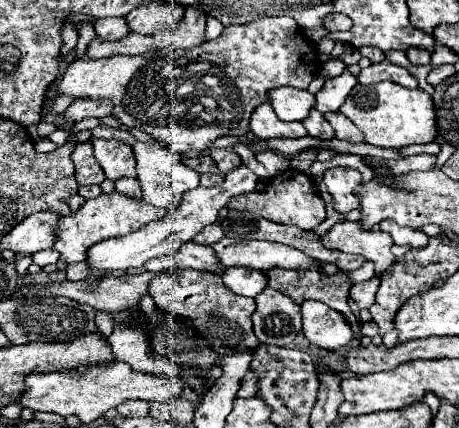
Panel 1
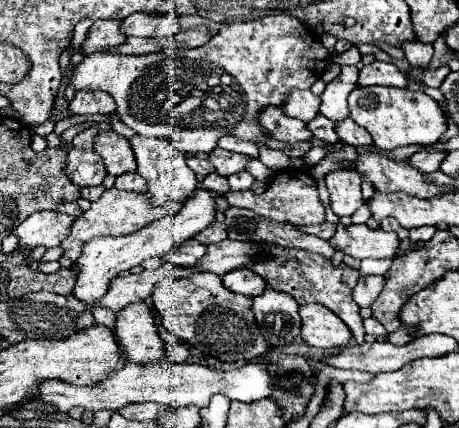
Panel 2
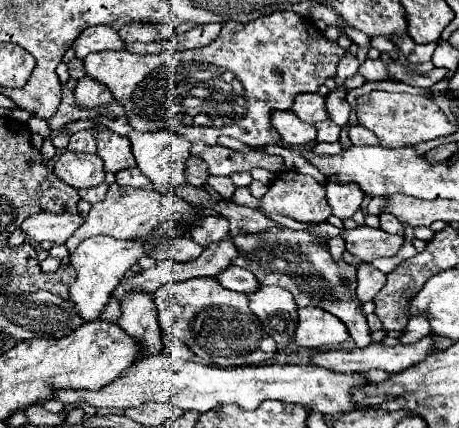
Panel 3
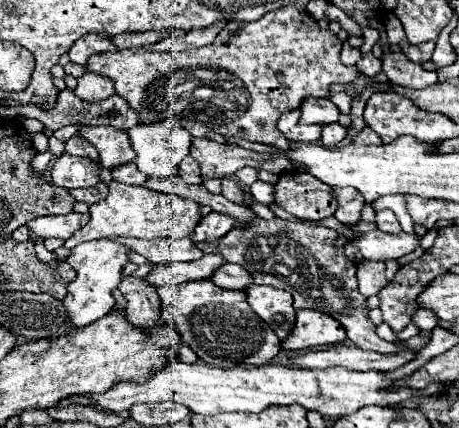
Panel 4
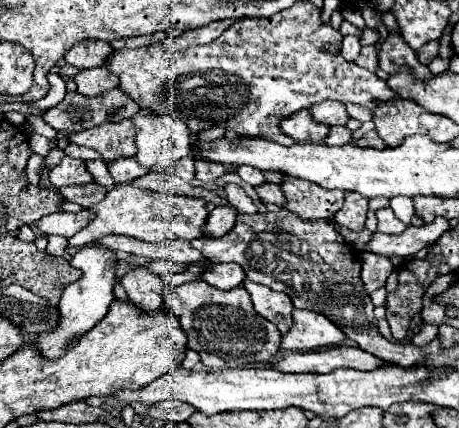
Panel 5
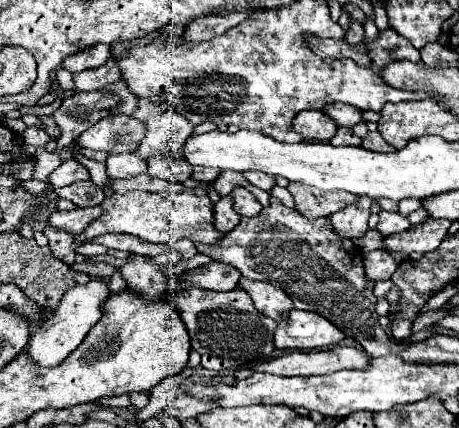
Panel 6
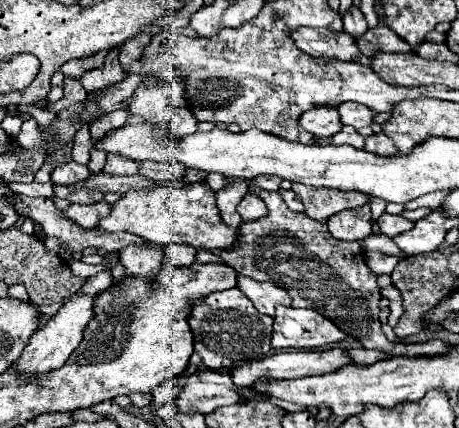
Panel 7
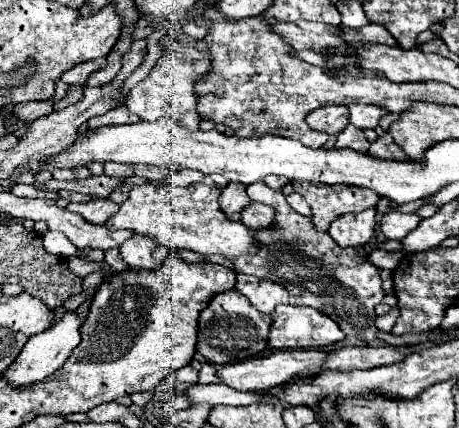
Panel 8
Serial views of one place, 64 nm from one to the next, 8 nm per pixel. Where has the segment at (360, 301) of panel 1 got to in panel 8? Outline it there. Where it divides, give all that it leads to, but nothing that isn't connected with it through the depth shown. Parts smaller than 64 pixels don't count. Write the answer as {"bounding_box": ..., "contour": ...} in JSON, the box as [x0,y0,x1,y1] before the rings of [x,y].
{"bounding_box":[368,250,400,270],"contour":[[[372,250],[368,254],[368,260],[372,264],[376,264],[378,270],[394,270],[400,264],[400,256],[392,254],[392,252],[384,252],[384,250]]]}

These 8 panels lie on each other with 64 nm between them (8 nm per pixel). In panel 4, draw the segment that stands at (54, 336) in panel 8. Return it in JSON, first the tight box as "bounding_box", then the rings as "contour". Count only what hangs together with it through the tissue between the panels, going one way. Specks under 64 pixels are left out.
{"bounding_box":[64,238,132,328],"contour":[[[110,238],[82,242],[72,250],[68,264],[76,270],[78,276],[74,282],[68,284],[68,294],[64,298],[64,304],[66,304],[68,316],[74,326],[82,328],[86,324],[92,324],[112,310],[112,306],[114,306],[112,290],[118,288],[118,284],[122,280],[122,270],[130,262],[128,252],[132,252],[132,250],[128,250],[126,246],[122,246]]]}

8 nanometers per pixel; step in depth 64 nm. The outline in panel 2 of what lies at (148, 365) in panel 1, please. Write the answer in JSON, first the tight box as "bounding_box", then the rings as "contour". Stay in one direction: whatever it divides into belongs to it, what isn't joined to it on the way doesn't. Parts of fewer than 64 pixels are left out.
{"bounding_box":[114,302,164,364],"contour":[[[134,302],[118,314],[114,336],[128,362],[150,364],[152,360],[164,360],[158,328],[146,302]]]}

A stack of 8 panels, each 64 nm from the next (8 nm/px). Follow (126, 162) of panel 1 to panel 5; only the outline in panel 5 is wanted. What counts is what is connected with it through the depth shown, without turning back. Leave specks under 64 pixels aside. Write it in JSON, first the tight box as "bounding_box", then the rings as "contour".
{"bounding_box":[70,120,136,164],"contour":[[[122,120],[116,124],[106,122],[90,130],[70,134],[70,142],[96,150],[102,156],[102,160],[110,164],[114,160],[136,156],[134,136],[136,136],[136,130],[134,130],[132,120]]]}

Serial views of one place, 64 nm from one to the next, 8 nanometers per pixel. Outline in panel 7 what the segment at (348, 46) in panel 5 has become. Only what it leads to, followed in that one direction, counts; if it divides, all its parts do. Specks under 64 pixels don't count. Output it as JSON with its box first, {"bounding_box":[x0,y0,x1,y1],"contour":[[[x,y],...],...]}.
{"bounding_box":[344,8,368,38],"contour":[[[350,8],[344,16],[344,32],[354,38],[360,38],[366,30],[368,30],[368,26],[366,26],[362,12],[358,8]]]}

